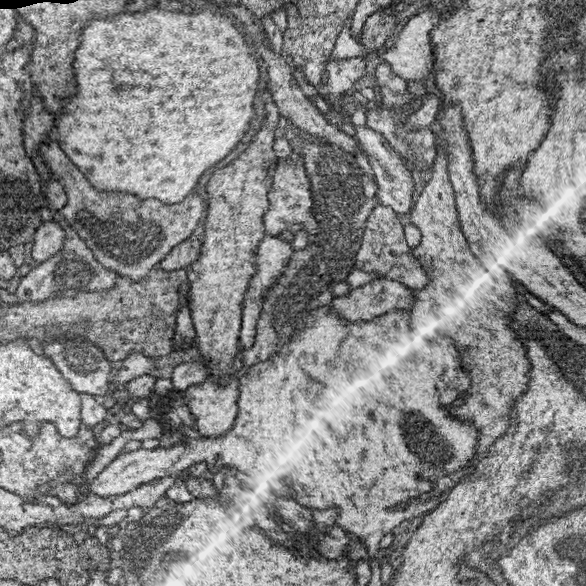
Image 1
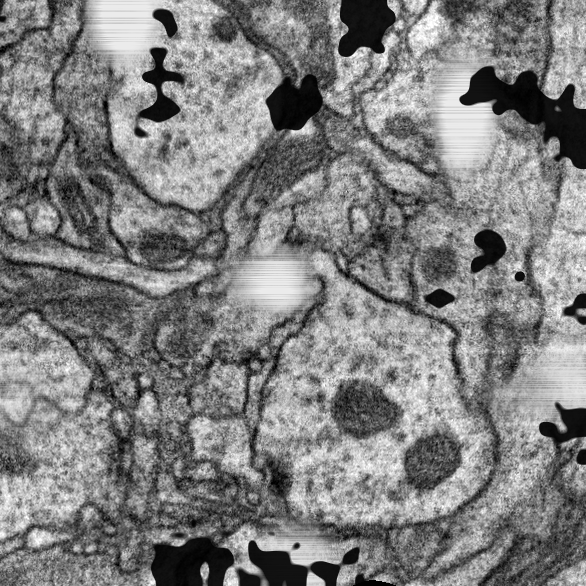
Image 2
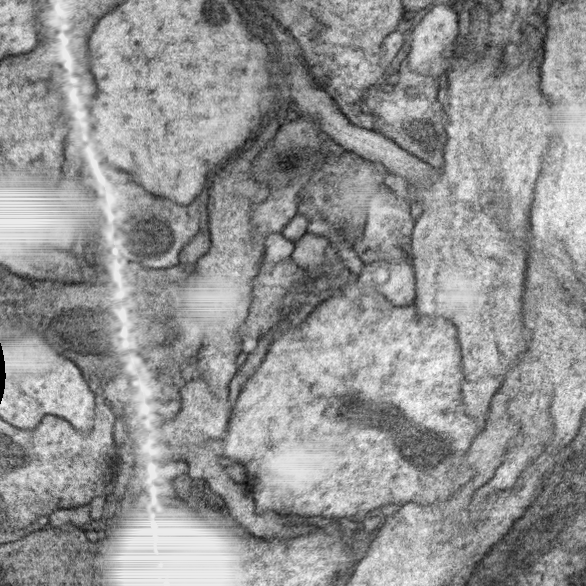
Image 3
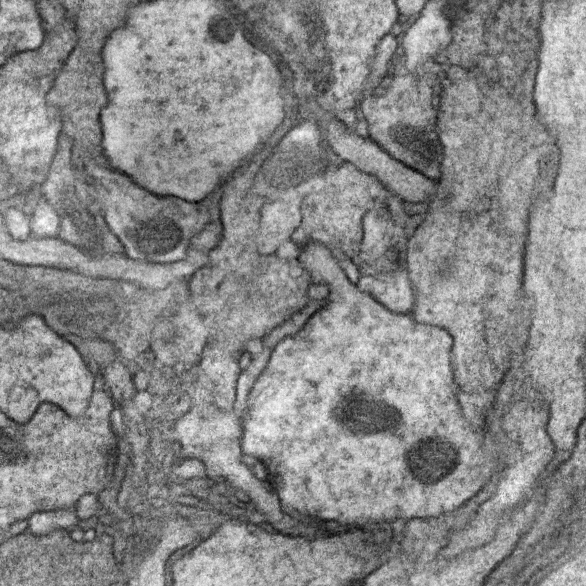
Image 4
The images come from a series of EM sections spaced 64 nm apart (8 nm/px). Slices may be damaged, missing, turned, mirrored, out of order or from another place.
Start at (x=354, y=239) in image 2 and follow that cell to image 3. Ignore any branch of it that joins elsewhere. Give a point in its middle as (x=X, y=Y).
(x=339, y=189)

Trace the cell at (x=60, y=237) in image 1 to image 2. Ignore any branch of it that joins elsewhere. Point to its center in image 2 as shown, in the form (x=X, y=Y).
(x=45, y=220)

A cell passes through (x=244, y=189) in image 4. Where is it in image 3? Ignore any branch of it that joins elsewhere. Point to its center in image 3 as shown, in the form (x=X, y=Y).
(x=228, y=269)

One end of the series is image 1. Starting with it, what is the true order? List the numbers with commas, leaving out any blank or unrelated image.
1, 3, 4, 2

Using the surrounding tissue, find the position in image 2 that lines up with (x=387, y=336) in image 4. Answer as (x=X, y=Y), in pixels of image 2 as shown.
(x=384, y=327)

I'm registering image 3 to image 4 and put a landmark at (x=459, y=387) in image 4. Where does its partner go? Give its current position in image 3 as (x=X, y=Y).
(x=463, y=376)

